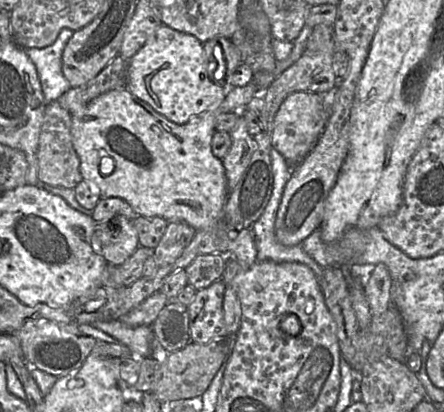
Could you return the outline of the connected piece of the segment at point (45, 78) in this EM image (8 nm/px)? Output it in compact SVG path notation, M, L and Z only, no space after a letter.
M63 28L55 42L44 48L25 49L34 63L46 102L58 99L71 88L62 72L62 53L74 31Z

